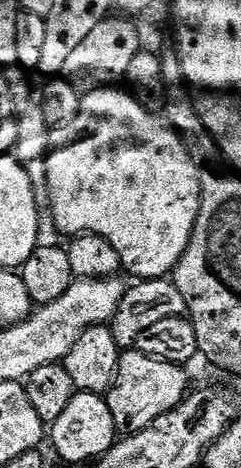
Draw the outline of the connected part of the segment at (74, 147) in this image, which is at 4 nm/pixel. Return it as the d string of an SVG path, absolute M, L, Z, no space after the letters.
M93 87L81 98L79 115L75 115L75 123L62 125L56 130L55 145L50 148L45 162L45 189L49 193L49 213L53 216L53 225L61 233L66 233L66 238L72 239L81 236L83 233L94 233L111 243L115 251L119 251L122 270L130 273L133 279L143 281L155 281L165 279L172 274L173 269L179 263L183 251L187 251L187 243L193 234L195 219L199 215L201 206L201 188L199 187L199 171L187 151L187 147L182 143L181 137L168 120L160 112L147 108L141 104L132 92L121 87Z

